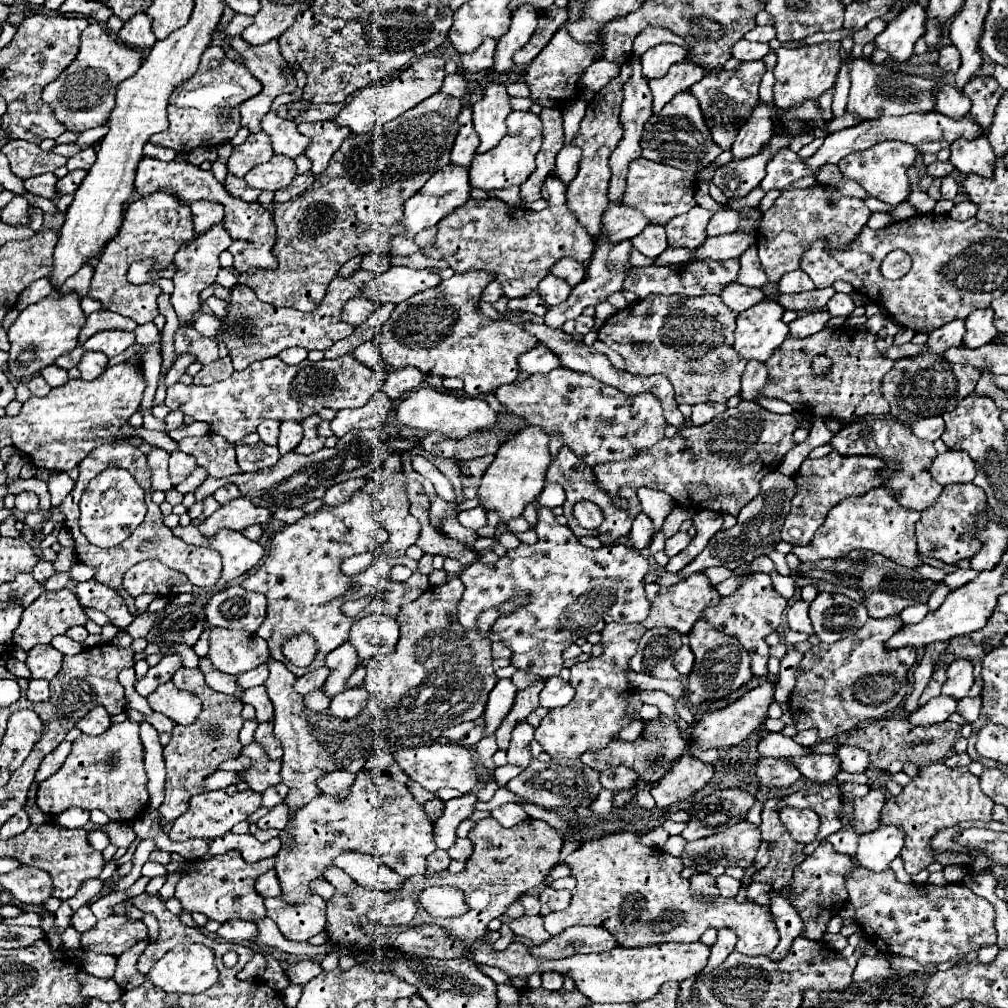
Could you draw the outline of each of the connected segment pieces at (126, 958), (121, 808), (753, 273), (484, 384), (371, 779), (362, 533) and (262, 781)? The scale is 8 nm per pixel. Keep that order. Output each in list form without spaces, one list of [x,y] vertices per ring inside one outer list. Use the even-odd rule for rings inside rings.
[[[142,940],[142,942],[134,944],[130,950],[126,950],[126,954],[122,954],[118,958],[114,980],[122,990],[132,990],[132,988],[142,986],[144,976],[136,970],[136,962],[138,962],[140,954],[146,950],[146,946],[148,946],[148,940]]]
[[[126,720],[122,724],[112,724],[108,732],[100,736],[86,736],[82,734],[74,744],[72,752],[68,754],[64,766],[44,780],[38,786],[36,804],[44,814],[56,816],[68,808],[82,808],[82,810],[102,810],[110,820],[116,822],[130,822],[148,806],[148,790],[146,790],[146,772],[144,772],[144,748],[140,742],[140,724]]]
[[[752,244],[740,258],[740,272],[738,272],[738,278],[736,278],[738,284],[746,284],[746,286],[756,286],[756,288],[762,288],[768,280],[766,280],[766,274],[760,266],[760,260],[758,260],[758,250],[756,250],[756,244]]]
[[[470,270],[462,274],[454,274],[448,280],[442,280],[442,286],[436,286],[434,290],[424,290],[422,294],[414,294],[402,306],[396,306],[392,310],[390,320],[384,324],[382,334],[374,340],[376,346],[382,352],[382,358],[392,364],[396,370],[414,366],[422,374],[434,374],[442,378],[460,378],[464,382],[464,392],[468,396],[482,396],[490,394],[502,384],[512,384],[516,376],[520,374],[518,358],[532,348],[538,346],[538,338],[526,332],[522,326],[506,322],[506,320],[490,320],[478,310],[478,302],[482,296],[482,290],[494,280],[490,272],[484,270]]]
[[[362,768],[356,774],[352,794],[346,800],[336,802],[322,794],[298,810],[288,828],[280,832],[280,840],[282,850],[276,856],[276,874],[282,888],[282,900],[288,904],[302,904],[310,898],[312,880],[322,878],[322,872],[332,866],[334,854],[372,854],[384,866],[410,878],[424,874],[420,870],[426,870],[426,858],[436,850],[432,824],[426,822],[422,804],[412,798],[404,784],[392,780],[386,772],[368,768]]]
[[[358,492],[358,494],[354,494],[354,498],[350,502],[346,502],[346,506],[338,506],[338,508],[324,506],[316,514],[308,514],[302,520],[298,520],[296,524],[286,526],[282,532],[278,532],[274,536],[270,554],[264,556],[264,560],[256,568],[256,572],[248,574],[246,580],[242,582],[242,586],[246,590],[260,592],[268,598],[268,614],[256,634],[268,642],[270,656],[274,660],[282,662],[296,678],[308,674],[308,670],[316,670],[316,668],[324,666],[326,654],[350,638],[352,618],[342,614],[340,608],[344,602],[356,600],[374,590],[386,588],[388,604],[390,604],[388,614],[396,616],[404,604],[414,602],[420,594],[424,594],[430,588],[428,576],[422,576],[416,572],[406,582],[390,580],[390,568],[396,564],[416,570],[418,562],[410,560],[410,558],[408,560],[406,558],[378,558],[380,562],[376,560],[376,564],[372,564],[368,568],[368,572],[362,572],[356,576],[342,574],[340,564],[346,558],[350,558],[358,552],[372,552],[378,546],[382,546],[388,538],[386,530],[382,530],[382,526],[374,520],[370,510],[372,510],[372,498],[366,492]],[[382,562],[386,562],[384,568],[382,568]],[[302,632],[308,632],[318,642],[318,654],[308,668],[296,668],[282,654],[282,648],[280,648],[282,642],[286,642],[294,634],[302,634]]]
[[[252,742],[248,744],[246,748],[242,748],[242,756],[248,756],[254,760],[254,766],[246,772],[242,772],[244,776],[244,782],[258,794],[262,794],[266,788],[270,786],[276,786],[282,782],[282,776],[280,776],[280,758],[278,760],[270,760],[264,752],[264,748],[258,744],[258,742]]]

